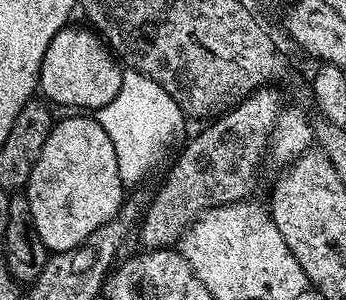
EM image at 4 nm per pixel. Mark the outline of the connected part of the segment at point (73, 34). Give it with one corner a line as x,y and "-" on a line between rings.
67,25
56,33
56,37
52,37
52,41
44,53
44,61
38,74
38,86
41,94
46,94
45,98
51,104
59,103
62,107
72,107
68,109
81,109
83,112
90,113
103,107
108,101
112,101
112,97
116,95
122,84
124,71
119,60
115,58
105,42
93,30
82,27

